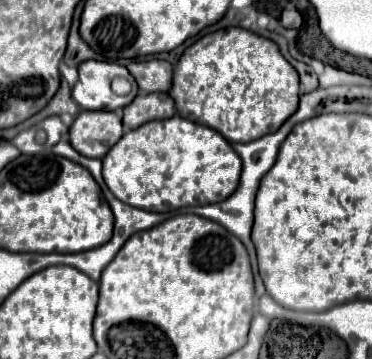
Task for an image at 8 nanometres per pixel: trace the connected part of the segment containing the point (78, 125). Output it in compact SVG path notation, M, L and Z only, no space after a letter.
M81 110L69 128L69 142L87 158L103 158L121 134L123 124L117 112Z

